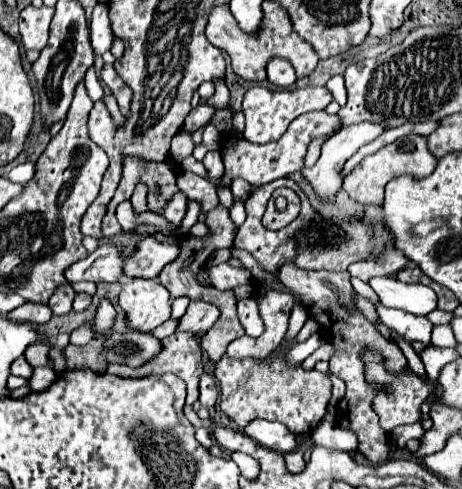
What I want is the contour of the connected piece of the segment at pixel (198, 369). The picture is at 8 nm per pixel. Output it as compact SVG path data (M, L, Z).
M179 331L179 333L163 339L161 345L163 345L163 349L161 349L161 353L157 353L157 357L153 357L153 361L147 361L145 365L141 365L137 369L129 369L127 365L109 365L107 373L121 375L121 377L147 377L147 375L157 375L157 373L173 373L185 381L187 405L193 405L199 399L199 375L203 373L203 355L201 355L199 337L189 331Z

